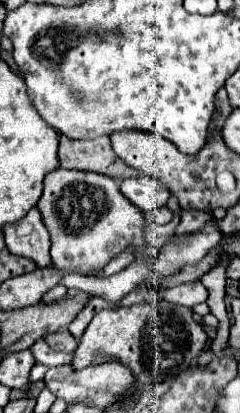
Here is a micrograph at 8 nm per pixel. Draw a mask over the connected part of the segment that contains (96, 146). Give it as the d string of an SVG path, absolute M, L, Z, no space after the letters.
M60 133L58 161L64 169L96 171L116 179L142 175L138 173L138 169L130 169L124 161L120 161L120 157L116 157L108 135L100 135L90 141L72 141L70 137L64 137Z

